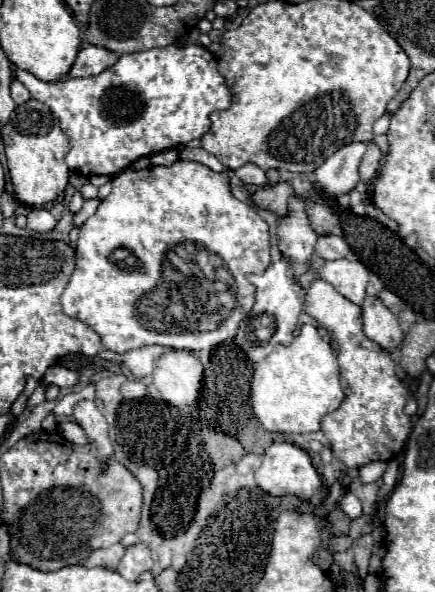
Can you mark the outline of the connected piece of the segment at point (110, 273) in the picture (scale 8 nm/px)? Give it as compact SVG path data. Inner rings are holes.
M176 161L174 165L170 167L146 167L146 169L132 169L128 167L126 171L122 171L120 175L116 175L112 179L112 193L100 201L96 213L92 217L86 219L86 223L80 227L80 235L78 235L78 243L76 243L76 269L72 273L72 279L68 283L68 287L64 289L62 293L62 311L82 323L86 323L88 327L92 327L100 339L102 339L102 345L114 353L128 353L132 349L140 349L140 347L148 347L148 345L164 345L164 347L174 347L174 349L212 349L216 347L218 343L226 341L226 339L232 339L236 329L238 329L238 323L250 313L252 309L252 285L248 283L248 275L250 273L264 273L270 265L270 239L268 239L268 225L266 221L260 219L260 215L256 213L254 207L248 207L246 203L238 201L232 191L230 191L230 185L228 185L228 173L214 173L212 169L208 169L206 165L202 163L196 163L196 161ZM184 241L192 241L192 243L204 243L204 247L208 247L208 251L220 255L220 259L224 259L228 271L232 271L232 277L234 277L234 283L236 283L236 309L232 311L232 315L222 323L222 327L216 327L212 331L192 331L192 329L186 329L182 327L180 331L172 333L172 331L152 331L152 327L144 327L144 323L140 323L140 299L144 299L144 295L152 293L156 287L164 285L164 255L168 255L168 251L176 245L176 243L184 243Z

